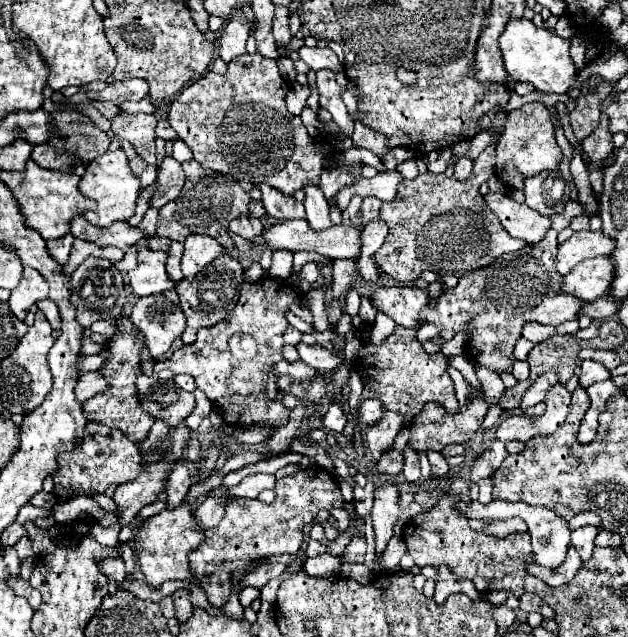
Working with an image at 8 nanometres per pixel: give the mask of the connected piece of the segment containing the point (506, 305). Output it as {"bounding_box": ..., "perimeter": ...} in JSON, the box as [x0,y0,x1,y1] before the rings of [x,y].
{"bounding_box":[420,202,584,374],"perimeter":[[[572,202],[570,206],[566,206],[564,212],[550,216],[552,224],[550,230],[546,232],[546,238],[536,242],[536,244],[528,244],[528,248],[522,248],[520,252],[512,252],[508,256],[500,256],[500,260],[494,260],[494,264],[490,264],[488,268],[480,268],[476,272],[470,272],[466,276],[462,276],[458,280],[456,288],[446,288],[442,292],[442,296],[436,300],[436,306],[426,306],[420,312],[420,326],[422,324],[434,324],[438,330],[456,330],[456,332],[466,332],[466,346],[464,352],[468,354],[470,360],[474,360],[474,364],[478,366],[486,366],[492,372],[500,374],[500,372],[512,372],[512,364],[514,364],[514,356],[512,350],[516,346],[516,342],[522,336],[522,326],[526,322],[538,322],[538,324],[550,324],[550,326],[560,326],[566,320],[576,320],[578,318],[578,310],[582,304],[582,300],[574,298],[574,296],[566,296],[564,292],[560,292],[562,286],[562,278],[556,272],[556,252],[558,252],[558,244],[556,244],[556,236],[560,230],[570,226],[570,220],[574,216],[584,214],[584,208],[580,202]]]}

